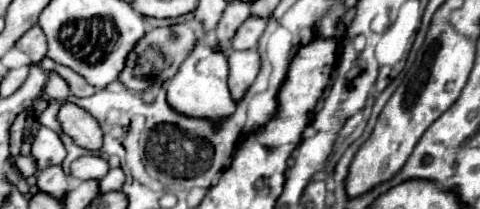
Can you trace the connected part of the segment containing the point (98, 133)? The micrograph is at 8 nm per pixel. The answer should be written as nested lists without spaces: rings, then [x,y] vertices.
[[[66,101],[58,111],[58,123],[64,135],[68,135],[76,145],[88,151],[98,151],[102,147],[102,127],[98,119],[86,109],[72,101]]]

